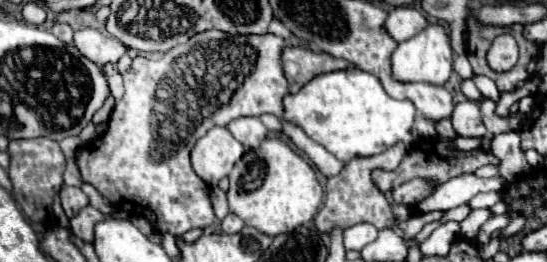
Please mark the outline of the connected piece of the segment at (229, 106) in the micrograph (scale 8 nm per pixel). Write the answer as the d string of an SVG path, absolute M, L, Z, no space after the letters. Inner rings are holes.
M207 30L207 32L199 32L195 36L191 36L191 40L187 40L187 44L181 44L181 46L175 46L171 48L169 52L163 54L161 60L149 60L145 56L137 56L131 64L131 68L127 72L123 72L123 84L125 84L125 94L123 98L117 102L115 110L113 110L113 116L111 116L111 126L109 126L109 132L103 134L99 140L83 146L77 154L77 166L81 170L81 176L83 176L83 182L89 182L93 184L99 192L103 192L103 196L113 204L117 206L117 210L127 210L131 212L133 216L143 216L151 222L151 226L159 232L159 234L173 234L173 236L181 236L183 232L191 230L191 228L209 228L213 222L215 222L215 214L213 214L213 206L211 206L211 198L209 198L209 186L195 174L195 170L191 168L191 160L189 160L189 154L191 154L191 148L195 146L195 140L199 140L209 128L213 126L227 126L231 120L235 118L241 118L241 116L261 116L261 114L275 114L281 118L283 114L283 96L287 94L287 78L283 74L283 66L281 66L281 52L285 48L285 40L283 38L277 38L275 34L263 34L263 36L231 36L231 34L225 34L225 32L219 32L219 30Z

